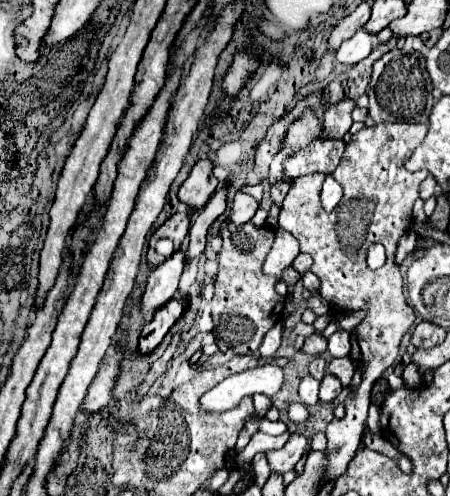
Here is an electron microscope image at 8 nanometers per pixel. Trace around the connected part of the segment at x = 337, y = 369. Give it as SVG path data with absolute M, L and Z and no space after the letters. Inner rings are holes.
M346 356L346 358L334 358L330 364L328 364L328 372L334 374L336 378L340 378L340 382L348 388L350 382L352 382L352 376L356 372L356 360Z

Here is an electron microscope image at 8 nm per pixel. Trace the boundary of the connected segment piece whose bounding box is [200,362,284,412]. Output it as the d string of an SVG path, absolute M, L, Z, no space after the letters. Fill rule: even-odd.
M262 362L258 368L228 376L200 398L204 412L226 412L240 404L244 396L274 396L284 384L284 370L276 364Z

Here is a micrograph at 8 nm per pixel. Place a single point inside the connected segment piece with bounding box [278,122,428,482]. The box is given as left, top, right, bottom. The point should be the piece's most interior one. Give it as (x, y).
(379, 193)

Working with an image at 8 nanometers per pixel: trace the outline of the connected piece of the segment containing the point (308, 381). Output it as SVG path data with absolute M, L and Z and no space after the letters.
M306 376L306 378L302 378L302 382L300 382L300 400L304 402L304 404L308 404L308 406L314 406L314 404L318 404L320 402L320 398L318 398L318 386L320 386L320 382L316 382L314 380L314 376Z

